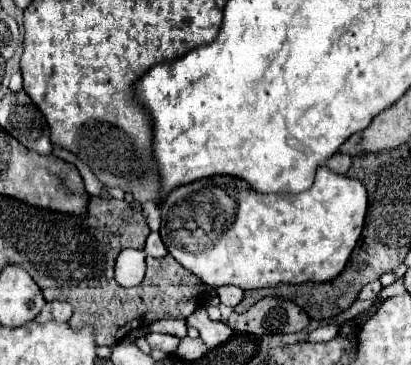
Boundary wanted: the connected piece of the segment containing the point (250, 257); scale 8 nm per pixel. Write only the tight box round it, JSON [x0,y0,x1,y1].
[161,166,367,290]

